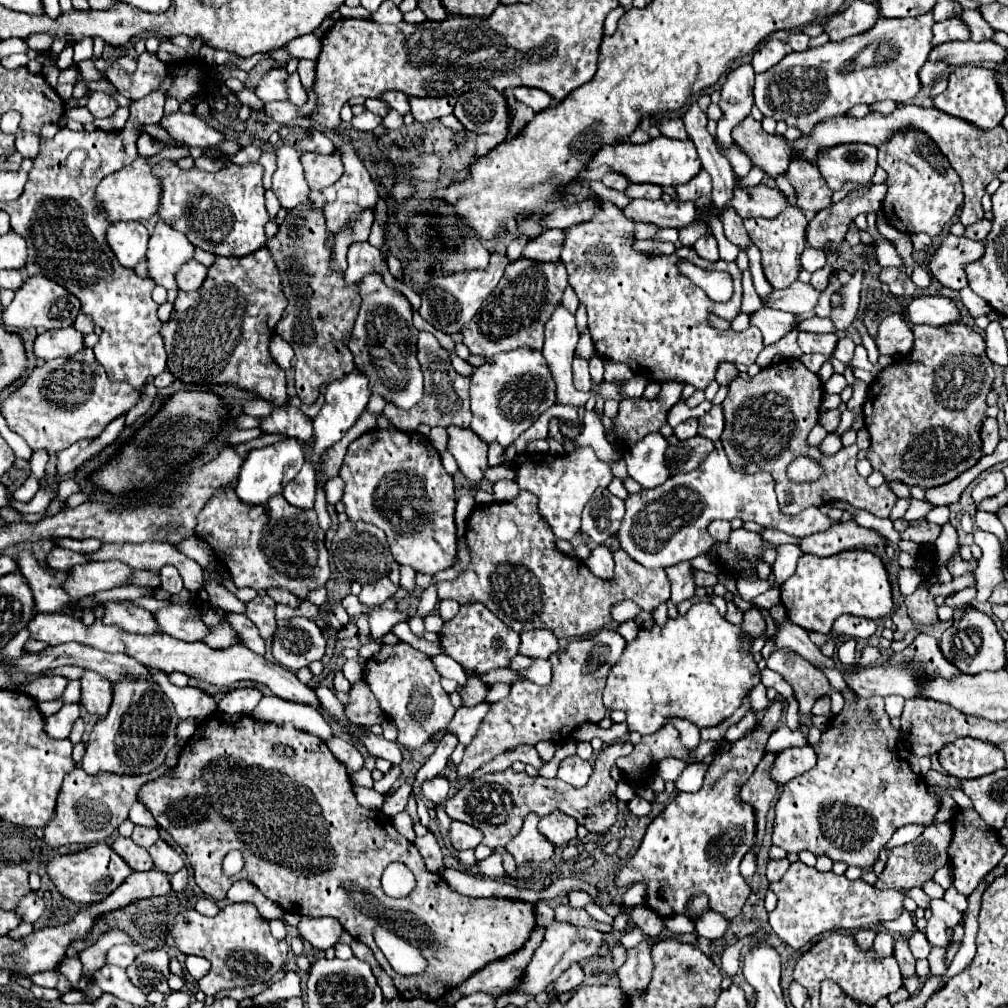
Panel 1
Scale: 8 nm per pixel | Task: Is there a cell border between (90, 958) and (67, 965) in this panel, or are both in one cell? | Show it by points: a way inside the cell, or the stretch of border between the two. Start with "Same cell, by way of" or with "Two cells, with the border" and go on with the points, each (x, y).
Two cells, with the border (79, 958), (81, 960), (81, 969), (83, 971), (82, 979), (78, 982), (79, 990)

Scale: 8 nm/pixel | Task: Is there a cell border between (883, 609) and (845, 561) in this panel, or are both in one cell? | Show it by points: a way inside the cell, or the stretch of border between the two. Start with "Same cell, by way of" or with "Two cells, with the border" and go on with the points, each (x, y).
Same cell, by way of (857, 575), (845, 563)

